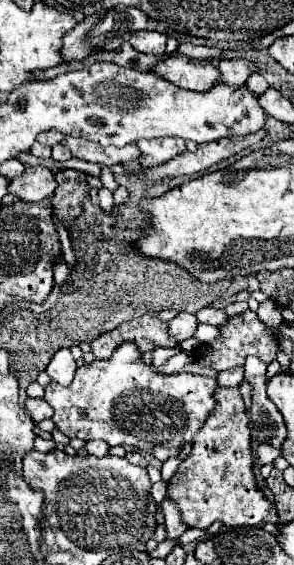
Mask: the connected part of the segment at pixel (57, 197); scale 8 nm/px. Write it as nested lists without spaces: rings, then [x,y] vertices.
[[[82,170],[54,172],[58,188],[52,196],[54,216],[70,230],[74,220],[82,214],[82,200],[88,196],[88,182]]]

